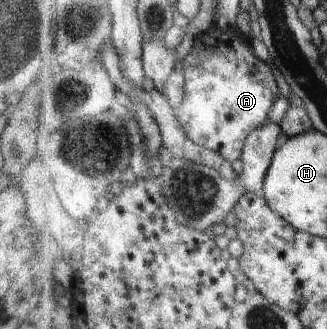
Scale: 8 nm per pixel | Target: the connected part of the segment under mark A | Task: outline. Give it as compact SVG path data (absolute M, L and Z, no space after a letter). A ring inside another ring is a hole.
M217 18L207 31L196 36L193 50L183 60L185 94L183 104L176 109L176 112L187 135L195 143L221 153L225 159L232 162L242 159L245 144L251 133L267 123L267 119L282 93L273 67L269 63L261 61L251 51L249 36L243 34L243 31L231 22L223 29L220 21L221 19Z

